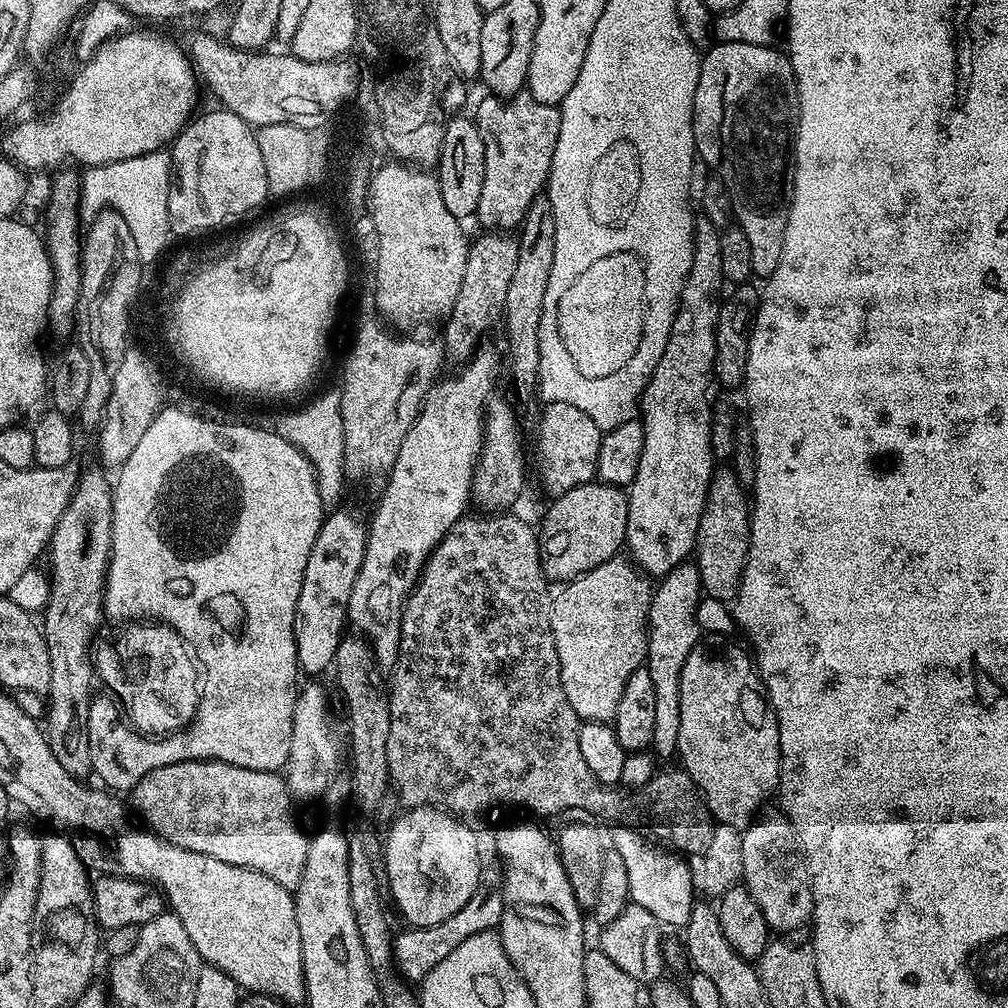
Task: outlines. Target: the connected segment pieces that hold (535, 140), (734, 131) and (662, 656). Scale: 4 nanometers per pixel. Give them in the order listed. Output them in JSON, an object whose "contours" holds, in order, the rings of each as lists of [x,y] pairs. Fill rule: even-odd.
{"contours":[[[[526,90],[511,98],[491,94],[476,108],[474,119],[478,134],[482,134],[482,146],[486,154],[486,174],[482,174],[482,195],[478,197],[475,219],[484,230],[516,230],[524,222],[528,207],[536,196],[545,191],[554,158],[554,146],[558,146],[560,109],[557,105],[538,102]]],[[[719,42],[713,43],[703,53],[700,62],[700,73],[698,74],[698,86],[694,90],[694,110],[692,111],[692,129],[694,130],[694,142],[696,143],[696,154],[701,161],[716,167],[715,175],[724,184],[728,192],[728,203],[732,206],[732,215],[735,223],[746,234],[750,241],[750,255],[752,257],[752,271],[757,277],[767,278],[778,270],[778,262],[782,258],[782,242],[786,238],[786,222],[792,205],[794,194],[794,170],[796,169],[796,158],[794,155],[794,121],[798,116],[798,105],[796,102],[796,79],[792,73],[792,64],[783,51],[779,52],[776,46],[754,46],[750,42]]],[[[685,562],[666,573],[655,585],[648,607],[646,667],[654,682],[654,738],[651,751],[660,762],[677,755],[678,726],[682,718],[682,666],[686,666],[690,650],[694,650],[694,646],[702,640],[702,629],[696,617],[701,599],[699,571],[695,563]]]]}

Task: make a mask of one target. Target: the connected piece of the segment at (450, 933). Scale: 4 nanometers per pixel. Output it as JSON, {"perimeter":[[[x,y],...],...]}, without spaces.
{"perimeter":[[[481,886],[476,889],[475,894],[458,910],[458,914],[450,914],[446,922],[438,922],[438,926],[429,928],[409,927],[408,932],[404,932],[395,937],[394,940],[394,964],[399,975],[408,982],[419,982],[438,966],[444,958],[449,957],[466,938],[474,938],[474,934],[490,932],[500,927],[500,919],[504,916],[504,898],[499,891],[487,892],[487,887]]]}

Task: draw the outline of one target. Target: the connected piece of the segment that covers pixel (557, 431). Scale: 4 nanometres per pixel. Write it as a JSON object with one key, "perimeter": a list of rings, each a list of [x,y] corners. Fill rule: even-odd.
{"perimeter":[[[554,402],[545,409],[540,416],[540,433],[536,436],[536,468],[549,497],[555,498],[566,494],[566,490],[574,490],[574,486],[591,484],[597,479],[602,430],[586,410],[570,406],[570,402]]]}

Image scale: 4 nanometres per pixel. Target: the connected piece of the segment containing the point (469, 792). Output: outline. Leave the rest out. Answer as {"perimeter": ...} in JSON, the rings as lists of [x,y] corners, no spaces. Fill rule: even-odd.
{"perimeter":[[[465,514],[438,542],[438,546],[428,555],[424,568],[420,571],[420,579],[408,595],[404,604],[404,613],[400,623],[400,645],[396,667],[391,669],[392,688],[387,693],[390,710],[390,734],[387,736],[387,761],[389,762],[389,778],[394,788],[400,791],[400,800],[405,809],[442,808],[449,814],[460,818],[476,816],[496,803],[521,804],[529,808],[536,816],[556,816],[559,812],[589,812],[597,821],[609,820],[609,825],[621,828],[634,828],[649,837],[655,838],[661,845],[689,857],[703,857],[706,846],[710,846],[710,838],[714,835],[716,824],[712,812],[706,806],[704,796],[697,788],[690,774],[683,770],[677,772],[657,771],[655,778],[646,782],[646,786],[632,791],[603,784],[590,774],[590,766],[582,758],[582,750],[578,747],[578,730],[581,718],[574,714],[574,706],[566,702],[566,690],[562,690],[558,650],[554,646],[554,634],[550,626],[550,610],[553,593],[548,592],[550,581],[540,565],[540,545],[535,527],[523,524],[512,514]]]}

